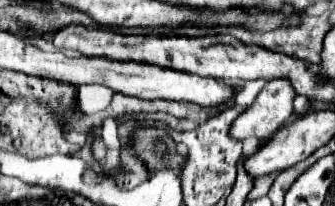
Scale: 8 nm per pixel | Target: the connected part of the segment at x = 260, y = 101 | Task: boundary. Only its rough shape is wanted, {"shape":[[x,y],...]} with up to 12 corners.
{"shape":[[265,83],[231,123],[229,137],[269,139],[291,119],[295,91]]}

